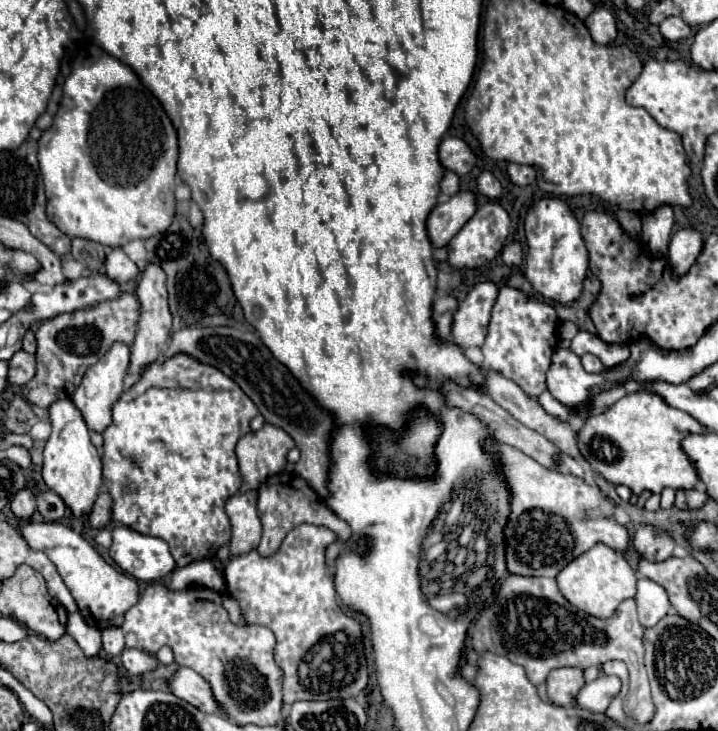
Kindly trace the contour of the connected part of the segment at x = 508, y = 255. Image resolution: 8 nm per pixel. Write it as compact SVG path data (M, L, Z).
M511 243L511 245L507 245L507 247L503 249L501 257L503 257L503 263L505 263L505 265L509 265L509 267L519 267L521 261L523 261L521 245L519 245L519 243Z

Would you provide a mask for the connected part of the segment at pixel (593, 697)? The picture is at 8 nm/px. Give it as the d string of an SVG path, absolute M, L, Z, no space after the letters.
M599 675L595 681L583 685L583 689L577 693L577 703L581 709L587 709L591 713L605 713L619 689L621 681L617 677Z

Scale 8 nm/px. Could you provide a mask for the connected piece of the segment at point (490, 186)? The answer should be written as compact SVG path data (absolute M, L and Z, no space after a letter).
M489 171L479 173L479 177L477 177L477 189L485 197L489 197L489 199L499 199L501 197L501 183Z

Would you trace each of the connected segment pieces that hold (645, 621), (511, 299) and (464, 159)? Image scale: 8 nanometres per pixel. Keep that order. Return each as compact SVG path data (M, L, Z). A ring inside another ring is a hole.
M641 577L637 581L635 601L637 601L637 615L639 615L639 621L643 627L657 625L657 621L671 611L667 591L659 583L655 583L647 577Z
M503 285L491 309L489 333L481 347L485 369L493 369L515 381L531 397L541 395L547 389L545 373L551 365L551 355L557 349L557 323L559 319L553 305L531 299L523 291Z
M445 137L439 145L439 163L461 177L473 169L475 155L471 153L469 145L463 139Z

